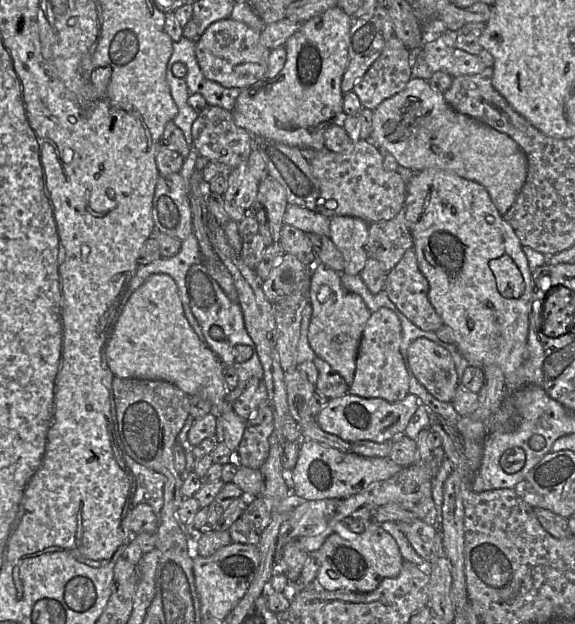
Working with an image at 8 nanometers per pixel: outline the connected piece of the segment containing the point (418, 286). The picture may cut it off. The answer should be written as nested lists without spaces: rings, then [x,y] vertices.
[[[414,249],[405,252],[397,265],[388,272],[384,290],[397,308],[416,326],[424,331],[436,332],[443,324],[429,300],[429,282],[418,266]]]

